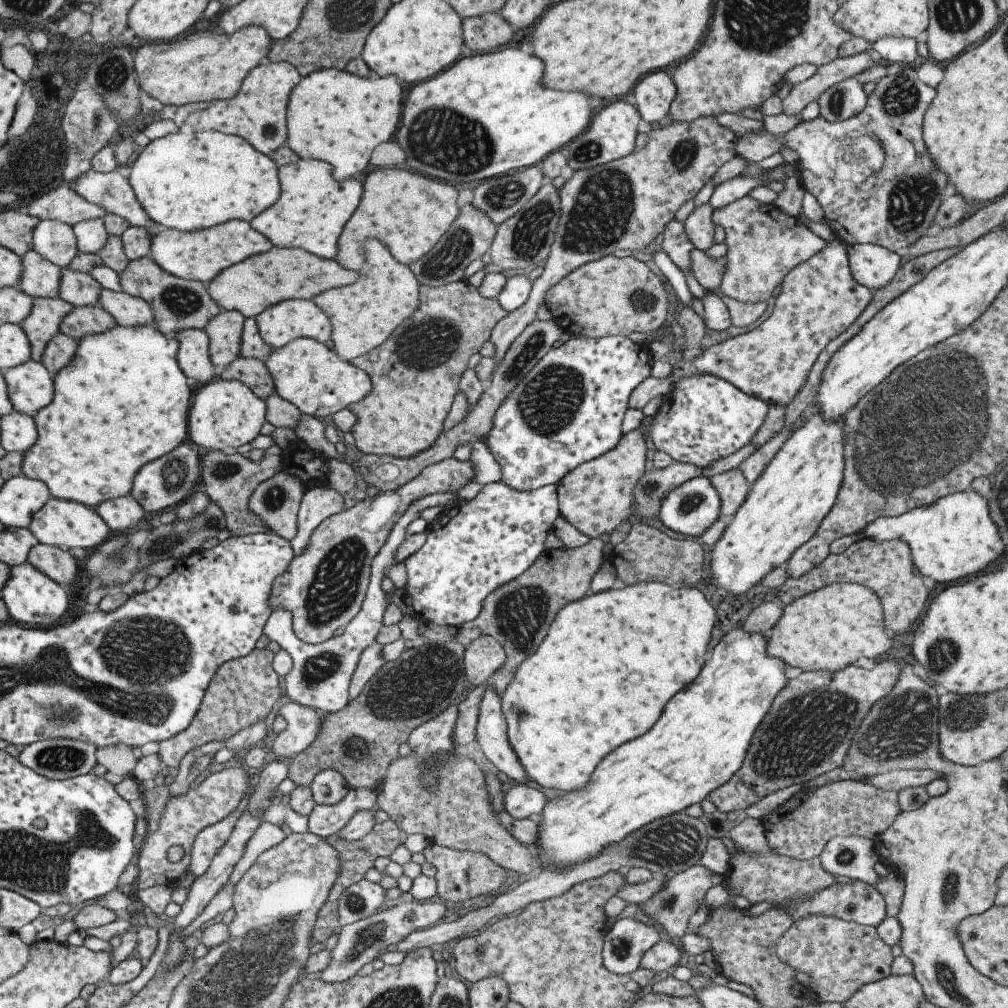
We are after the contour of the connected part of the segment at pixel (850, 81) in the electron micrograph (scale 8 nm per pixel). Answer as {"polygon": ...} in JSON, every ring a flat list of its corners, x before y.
{"polygon":[[849,77,826,88,817,100,819,116,827,122,837,122,859,114,867,96,856,77]]}

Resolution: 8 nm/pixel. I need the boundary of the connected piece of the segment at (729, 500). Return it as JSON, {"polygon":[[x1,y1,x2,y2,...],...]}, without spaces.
{"polygon":[[735,468,708,477,720,498,720,519,728,520,741,506,749,490,746,478]]}

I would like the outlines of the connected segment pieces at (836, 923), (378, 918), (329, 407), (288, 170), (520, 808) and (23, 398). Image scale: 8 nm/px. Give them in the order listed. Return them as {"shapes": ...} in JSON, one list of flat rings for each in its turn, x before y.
{"shapes":[[[821,915,803,917,795,921,776,942,777,956,795,972,803,972,812,980,812,990,823,1003,843,1003,860,986,880,981,890,975,891,949,876,933,876,928,856,922]],[[405,900,350,925,343,925,337,935,337,943,330,950,327,964,315,975,326,983,343,982,356,975,363,964,371,962,383,952,395,948,396,944,399,944,409,933,439,923,448,912,450,911,443,902]],[[297,337,278,349,272,349,263,362,271,375,275,394,290,402,301,413,309,414,315,418,332,416,342,408,361,400,370,392,370,378,363,372,363,369,341,360,333,350,327,349,323,343,318,343,307,337]],[[298,159,281,166,277,172,280,195,267,210,249,222,251,228,259,230,267,240,271,240,273,246,303,249,320,259,333,258,337,252,337,236,357,208,361,184,353,178,337,182,331,174,331,165,317,159]],[[524,783,511,786,502,796,502,808,513,819,529,819,533,814,540,816,545,803,545,796,541,791]],[[30,358,1,373,9,402,16,413,33,418,37,410,49,404,53,394,52,376,39,361]]]}

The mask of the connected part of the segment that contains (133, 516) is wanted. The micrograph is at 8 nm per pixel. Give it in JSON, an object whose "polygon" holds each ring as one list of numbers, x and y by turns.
{"polygon":[[129,493,100,502,93,509,112,533,130,533,129,530,141,520,144,512]]}

